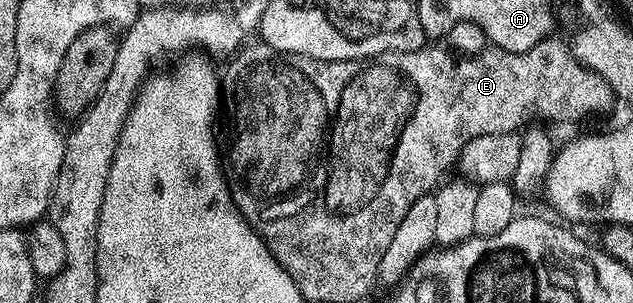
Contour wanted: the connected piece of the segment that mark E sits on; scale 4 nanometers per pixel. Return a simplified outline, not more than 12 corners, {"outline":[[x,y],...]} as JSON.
{"outline":[[567,44],[394,53],[422,101],[354,221],[429,196],[463,147],[535,111],[616,105]]}

